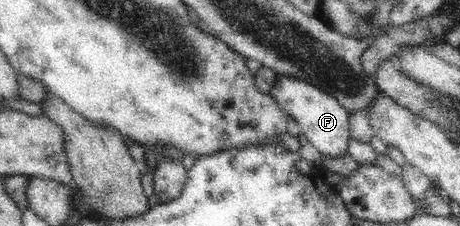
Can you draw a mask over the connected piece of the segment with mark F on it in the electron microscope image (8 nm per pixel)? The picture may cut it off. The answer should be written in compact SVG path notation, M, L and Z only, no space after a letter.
M280 75L276 86L268 92L280 104L280 108L288 117L296 118L301 127L301 132L312 143L321 155L328 157L342 157L348 153L350 141L350 112L328 92L324 92L314 85L301 79Z

